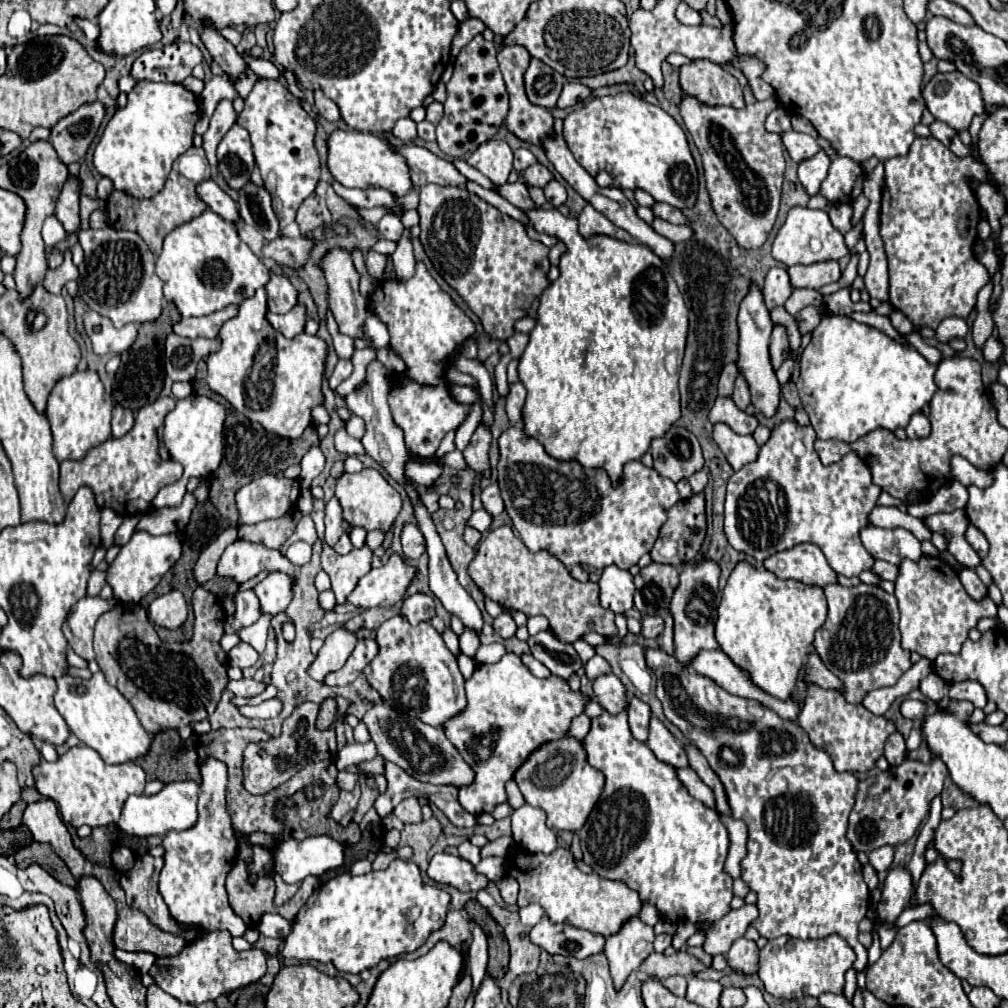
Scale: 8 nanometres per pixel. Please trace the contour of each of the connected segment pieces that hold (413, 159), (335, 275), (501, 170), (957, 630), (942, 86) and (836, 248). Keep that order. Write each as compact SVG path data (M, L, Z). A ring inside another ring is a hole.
M388 142L388 146L406 158L414 186L438 184L444 188L448 188L448 186L460 188L460 186L466 186L466 182L468 182L450 160L432 154L430 150L426 150L422 146L416 146L416 144L396 146L392 142Z
M344 248L328 250L326 256L320 262L320 268L322 268L326 284L328 284L328 302L330 302L332 314L334 314L334 318L338 322L338 330L342 334L352 336L352 338L362 336L362 324L370 316L370 310L368 310L368 300L364 296L360 296L360 292L358 292L360 274L356 272L350 254Z
M488 140L468 158L468 164L472 168L480 170L482 174L486 174L494 184L504 184L508 180L510 170L512 170L512 150L504 140Z
M922 556L920 562L904 560L900 564L900 574L896 578L896 598L900 606L900 632L902 648L918 652L922 658L936 660L938 654L950 652L958 654L968 630L976 626L980 618L996 618L998 610L990 598L974 602L958 580L958 574L940 558Z
M960 72L936 74L922 90L926 108L936 120L946 122L956 132L970 126L972 118L984 112L982 94L976 82Z
M792 208L784 226L778 230L776 240L772 244L772 256L774 260L782 262L784 266L796 266L796 264L814 264L814 262L824 262L824 260L840 260L842 256L848 256L850 248L844 242L842 232L838 232L828 214L822 210L810 210L810 208ZM818 240L820 248L814 252L810 248L810 242Z

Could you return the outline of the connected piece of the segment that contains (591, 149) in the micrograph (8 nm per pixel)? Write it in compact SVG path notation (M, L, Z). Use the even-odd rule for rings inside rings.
M626 90L618 92L616 96L602 96L596 100L588 100L578 110L570 112L564 120L564 138L576 156L578 164L590 174L596 176L598 172L608 172L612 176L610 188L640 188L654 196L656 202L666 202L680 210L692 208L696 204L696 164L688 148L688 140L680 124L666 114L660 106L648 104L642 96Z

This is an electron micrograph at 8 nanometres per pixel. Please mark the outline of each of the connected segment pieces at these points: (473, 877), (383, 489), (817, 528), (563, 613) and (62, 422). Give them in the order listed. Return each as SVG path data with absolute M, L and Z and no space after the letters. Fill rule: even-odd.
M446 852L437 853L431 858L427 875L438 884L448 884L462 892L478 892L488 886L488 878L478 874L474 864Z
M362 468L358 474L342 474L336 482L336 498L342 506L342 518L352 526L362 526L366 532L388 532L402 508L400 494L374 468Z
M782 420L772 428L770 440L760 448L758 460L746 464L728 480L724 532L734 550L754 556L760 562L776 552L788 550L802 542L810 542L824 550L828 564L838 574L844 574L848 578L858 576L862 570L874 566L872 554L860 542L860 530L868 526L868 514L876 506L882 488L872 482L868 466L864 464L864 460L860 460L860 456L856 456L856 452L848 452L840 462L824 466L814 450L814 440L816 434L810 424L798 426L794 420ZM798 440L804 444L804 452L794 452L794 444Z
M508 526L490 530L486 538L480 540L476 556L468 564L468 574L480 592L502 608L524 612L526 616L546 616L550 630L564 644L574 644L588 632L598 632L608 638L616 636L614 612L600 606L598 584L574 580L568 568L548 552L532 554Z
M84 370L74 372L72 376L62 378L48 398L46 418L50 422L54 438L54 456L58 462L64 460L82 460L96 444L102 444L110 438L110 414L112 398L104 392L104 386L96 372Z

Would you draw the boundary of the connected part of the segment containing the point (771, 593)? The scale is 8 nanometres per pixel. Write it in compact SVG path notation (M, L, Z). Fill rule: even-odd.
M738 562L722 590L716 640L734 664L750 672L754 684L786 700L796 688L804 658L824 620L826 598L822 588L804 586L796 580L780 580L768 570L756 570L748 562Z

